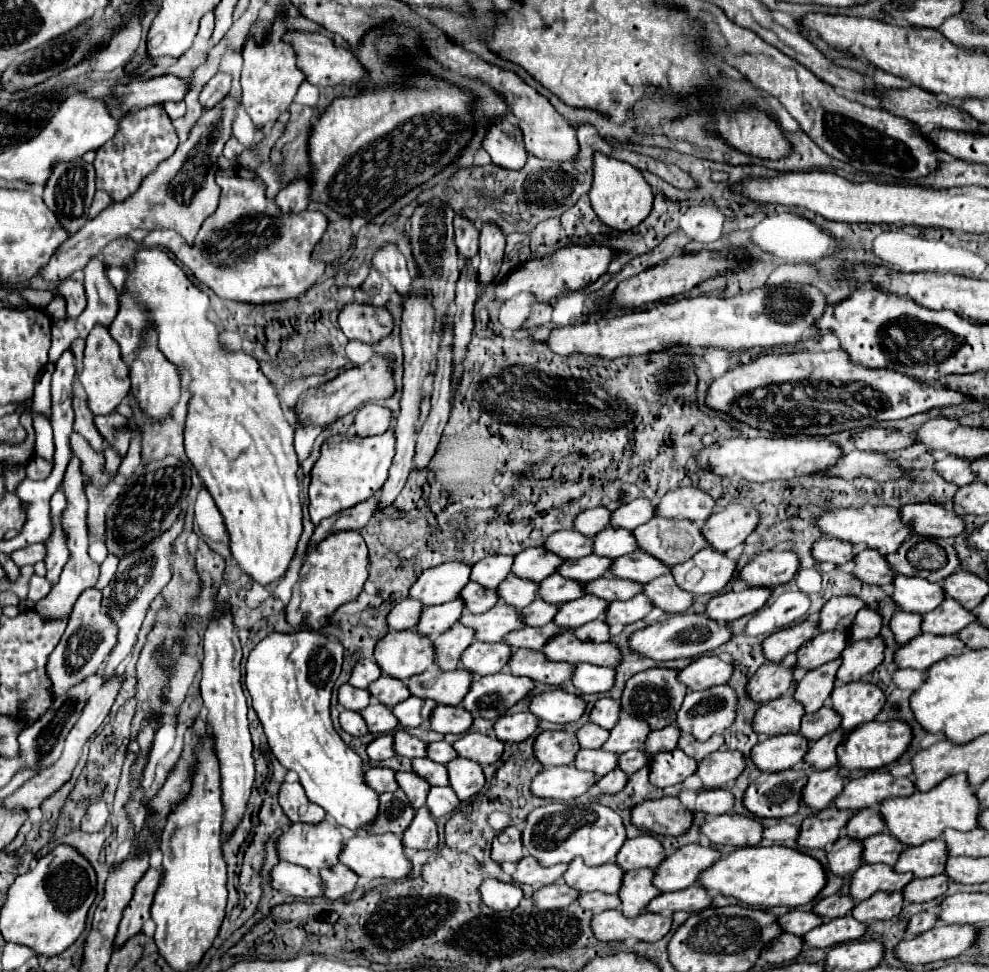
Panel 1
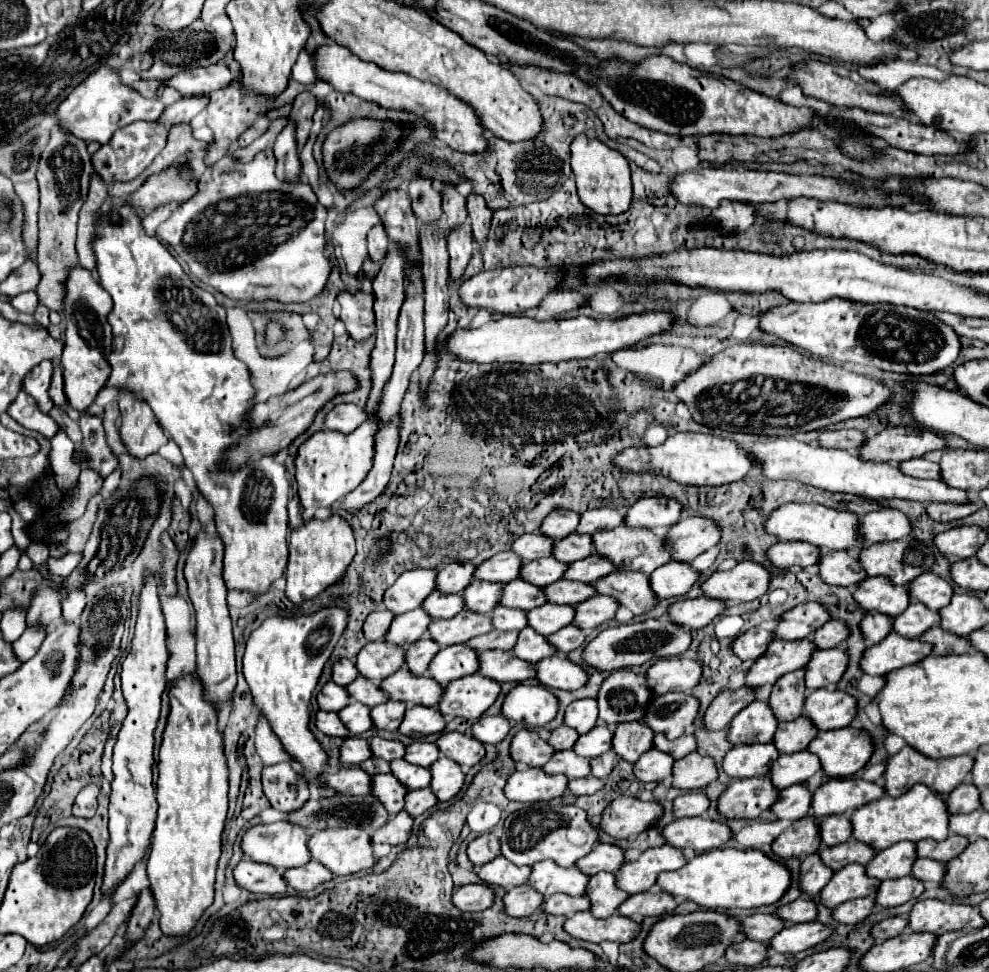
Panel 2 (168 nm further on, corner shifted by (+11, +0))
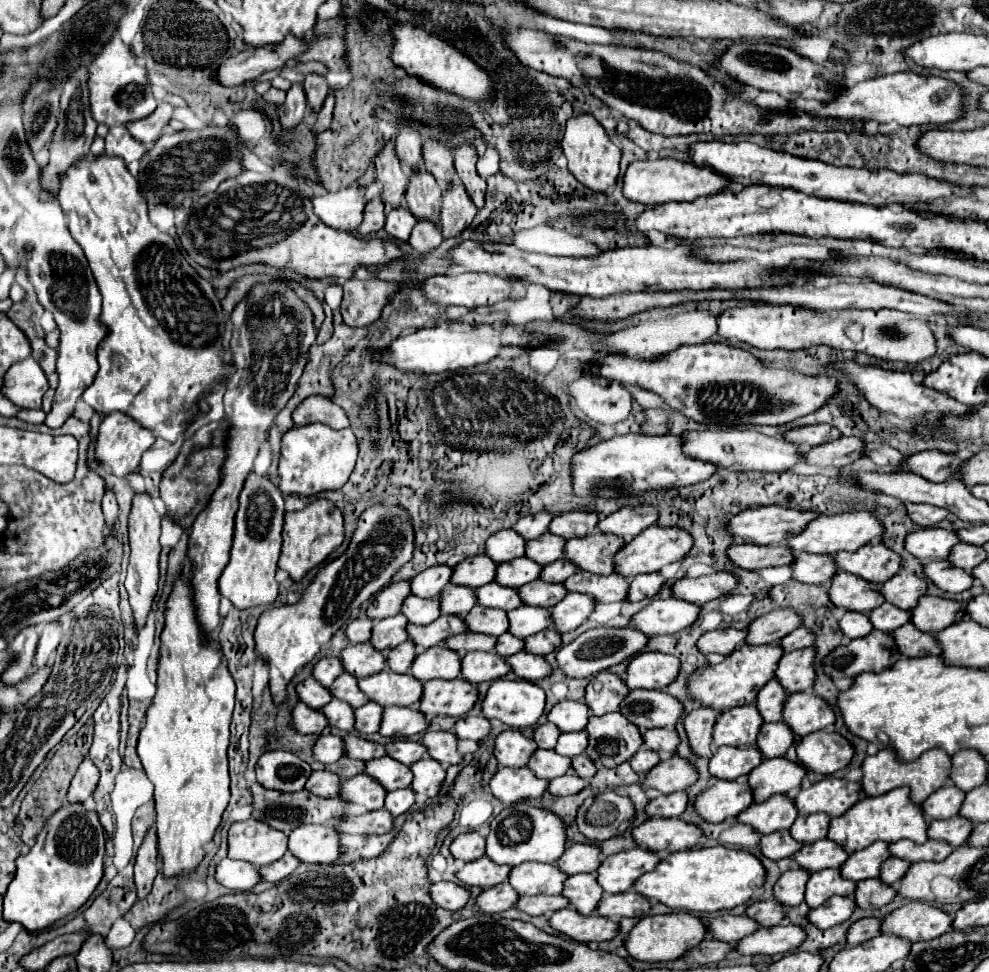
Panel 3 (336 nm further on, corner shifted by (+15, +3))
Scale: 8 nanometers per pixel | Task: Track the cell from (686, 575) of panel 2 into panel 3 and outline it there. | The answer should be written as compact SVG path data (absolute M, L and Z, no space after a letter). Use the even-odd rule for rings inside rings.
M652 572L652 574L642 574L642 576L636 576L630 584L630 590L628 590L628 600L630 602L638 602L638 600L644 600L644 598L652 598L658 594L658 590L664 586L664 576L660 572Z

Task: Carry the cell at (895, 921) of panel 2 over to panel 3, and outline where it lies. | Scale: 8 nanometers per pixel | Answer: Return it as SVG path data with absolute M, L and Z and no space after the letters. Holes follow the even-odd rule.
M862 918L854 922L848 930L848 946L858 946L870 938L876 938L882 934L880 930L882 918Z

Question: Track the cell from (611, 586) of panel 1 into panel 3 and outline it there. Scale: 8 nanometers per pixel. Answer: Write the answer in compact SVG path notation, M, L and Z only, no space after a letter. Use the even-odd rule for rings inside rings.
M534 580L532 584L524 584L524 588L518 588L520 596L524 596L524 604L528 606L542 606L552 608L556 602L560 602L568 590L564 584L550 584L544 580Z

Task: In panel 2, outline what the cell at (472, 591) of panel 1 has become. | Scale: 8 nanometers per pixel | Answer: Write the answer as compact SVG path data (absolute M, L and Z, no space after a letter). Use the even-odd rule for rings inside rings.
M432 591L432 595L424 599L424 611L428 611L432 619L452 619L462 609L464 601L460 599L460 595L444 595L440 591Z

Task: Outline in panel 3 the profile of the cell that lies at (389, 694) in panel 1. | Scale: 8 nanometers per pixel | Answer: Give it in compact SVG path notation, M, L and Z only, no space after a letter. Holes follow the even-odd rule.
M348 672L340 674L332 682L330 692L332 692L334 698L352 704L352 708L360 708L360 706L364 706L368 702L368 696L364 696L364 692L360 692L360 688L358 688L358 678L350 676Z

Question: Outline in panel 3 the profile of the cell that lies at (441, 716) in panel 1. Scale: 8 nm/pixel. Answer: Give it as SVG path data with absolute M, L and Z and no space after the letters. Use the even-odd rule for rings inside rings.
M386 708L384 720L380 726L380 734L408 738L414 734L426 732L428 726L430 726L430 722L416 708Z

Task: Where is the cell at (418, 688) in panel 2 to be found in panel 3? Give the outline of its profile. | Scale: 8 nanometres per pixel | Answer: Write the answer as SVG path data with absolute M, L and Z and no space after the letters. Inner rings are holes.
M388 668L382 672L360 678L360 690L380 706L412 706L422 698L424 686L412 674L396 674Z

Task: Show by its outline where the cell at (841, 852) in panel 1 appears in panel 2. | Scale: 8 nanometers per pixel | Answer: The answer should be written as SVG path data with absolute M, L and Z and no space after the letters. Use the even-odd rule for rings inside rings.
M816 853L802 859L800 877L798 877L802 895L814 897L816 893L820 893L820 887L824 887L830 877L832 877L832 869L824 867L824 863L820 861L820 857Z

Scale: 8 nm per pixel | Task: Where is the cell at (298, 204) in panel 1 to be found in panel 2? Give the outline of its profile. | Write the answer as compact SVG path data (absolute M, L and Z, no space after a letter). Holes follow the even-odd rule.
M288 119L288 125L276 137L274 155L278 159L278 165L276 165L278 179L294 181L294 179L300 177L300 159L298 159L298 147L296 147L296 127L292 127L292 119Z

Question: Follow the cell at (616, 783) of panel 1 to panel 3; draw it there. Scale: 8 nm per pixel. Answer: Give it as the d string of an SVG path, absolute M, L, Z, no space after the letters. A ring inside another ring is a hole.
M566 774L560 778L550 780L548 792L552 796L570 796L570 794L578 794L580 790L584 790L588 786L588 782L576 774Z

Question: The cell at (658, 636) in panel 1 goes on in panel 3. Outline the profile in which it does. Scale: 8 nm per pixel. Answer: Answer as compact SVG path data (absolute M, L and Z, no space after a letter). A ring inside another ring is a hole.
M592 628L588 632L584 632L582 636L578 636L574 642L562 646L556 654L556 660L560 664L560 668L572 676L572 678L586 678L586 676L594 676L596 672L608 670L614 664L620 664L628 658L632 658L634 654L642 652L644 646L648 644L648 634L638 632L636 628Z

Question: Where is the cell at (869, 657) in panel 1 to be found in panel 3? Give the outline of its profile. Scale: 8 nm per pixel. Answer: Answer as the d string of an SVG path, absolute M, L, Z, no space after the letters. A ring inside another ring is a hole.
M804 648L804 650L794 650L782 656L776 678L780 684L786 688L786 692L804 692L810 690L816 682L816 648Z

